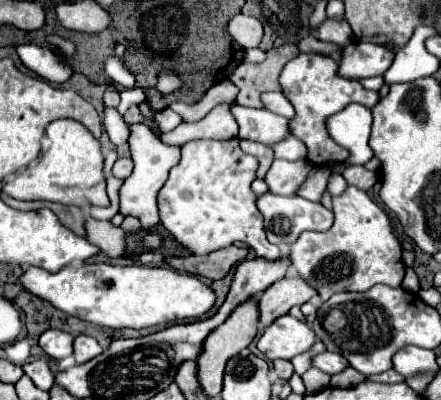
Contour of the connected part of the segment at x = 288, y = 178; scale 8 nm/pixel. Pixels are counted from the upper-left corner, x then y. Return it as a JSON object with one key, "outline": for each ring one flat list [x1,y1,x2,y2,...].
{"outline":[[275,159,265,175,269,191,279,195,295,195,297,187,305,181,311,165,307,161,283,161]]}

